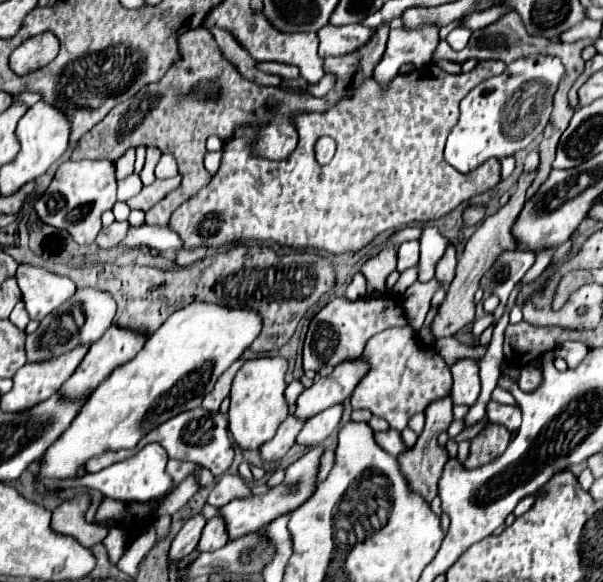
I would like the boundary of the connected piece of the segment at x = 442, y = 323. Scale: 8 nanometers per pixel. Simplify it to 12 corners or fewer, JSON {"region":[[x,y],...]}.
{"region":[[522,173],[510,201],[484,223],[458,257],[430,333],[456,335],[474,319],[474,293],[504,251],[530,183]]}

